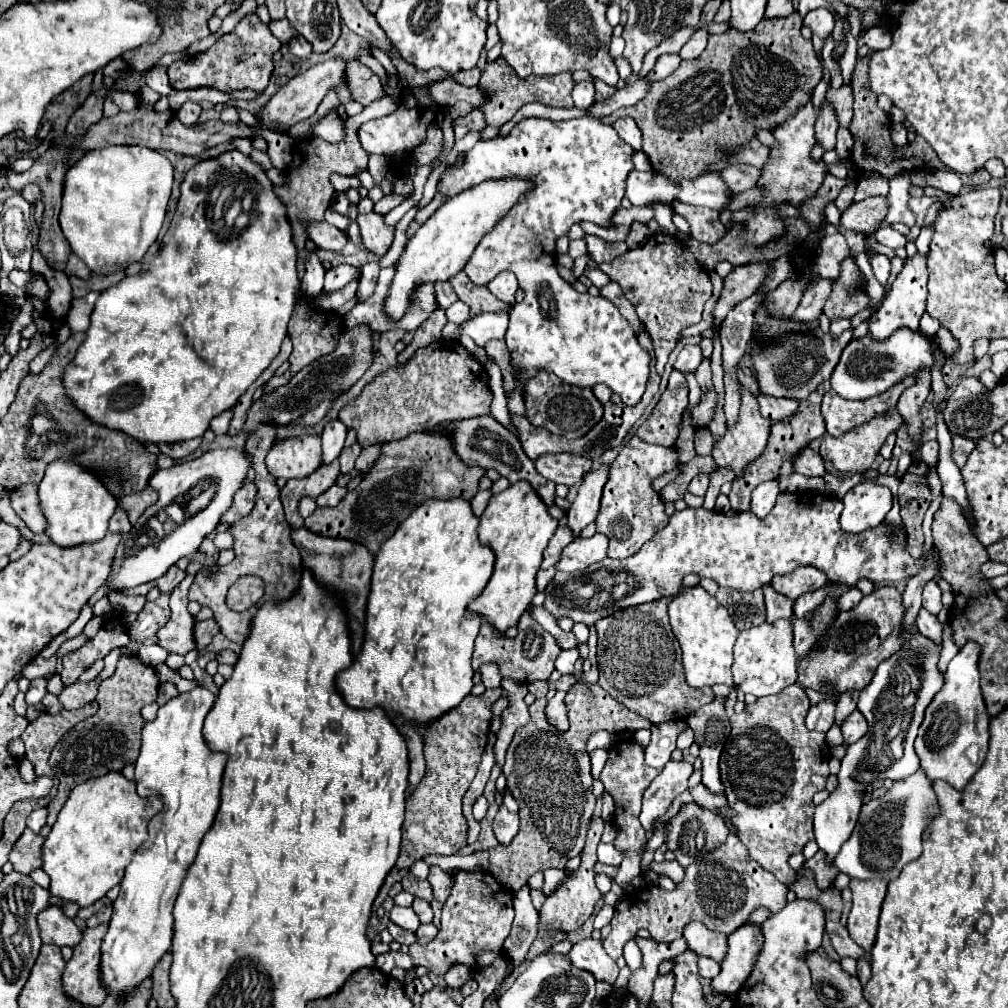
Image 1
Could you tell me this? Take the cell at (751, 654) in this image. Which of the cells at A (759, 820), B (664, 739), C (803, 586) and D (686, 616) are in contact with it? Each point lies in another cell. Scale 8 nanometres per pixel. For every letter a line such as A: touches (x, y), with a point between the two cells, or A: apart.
A: touches (779, 692)
B: apart
C: apart
D: touches (732, 660)

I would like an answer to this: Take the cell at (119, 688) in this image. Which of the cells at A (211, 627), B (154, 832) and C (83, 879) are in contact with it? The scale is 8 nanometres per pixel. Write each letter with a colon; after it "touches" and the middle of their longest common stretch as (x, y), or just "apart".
A: apart
B: touches (140, 741)
C: touches (80, 783)

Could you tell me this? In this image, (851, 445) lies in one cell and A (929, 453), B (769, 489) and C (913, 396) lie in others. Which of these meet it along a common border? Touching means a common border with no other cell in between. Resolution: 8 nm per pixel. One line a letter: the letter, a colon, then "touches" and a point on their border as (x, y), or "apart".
A: apart
B: apart
C: touches (901, 415)

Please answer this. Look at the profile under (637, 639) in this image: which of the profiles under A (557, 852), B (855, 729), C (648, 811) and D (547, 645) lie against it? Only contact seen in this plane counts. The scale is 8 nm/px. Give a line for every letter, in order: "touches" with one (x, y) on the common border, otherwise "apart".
A: touches (623, 704)
B: apart
C: apart
D: apart

